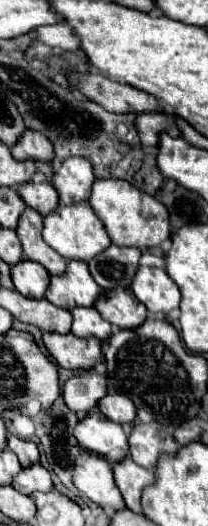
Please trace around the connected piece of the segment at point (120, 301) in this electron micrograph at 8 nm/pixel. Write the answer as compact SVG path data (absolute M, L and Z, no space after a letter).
M112 290L104 292L102 298L98 298L96 310L102 314L104 320L110 324L122 328L122 330L134 330L142 326L148 318L146 306L138 302L134 292L128 290Z

